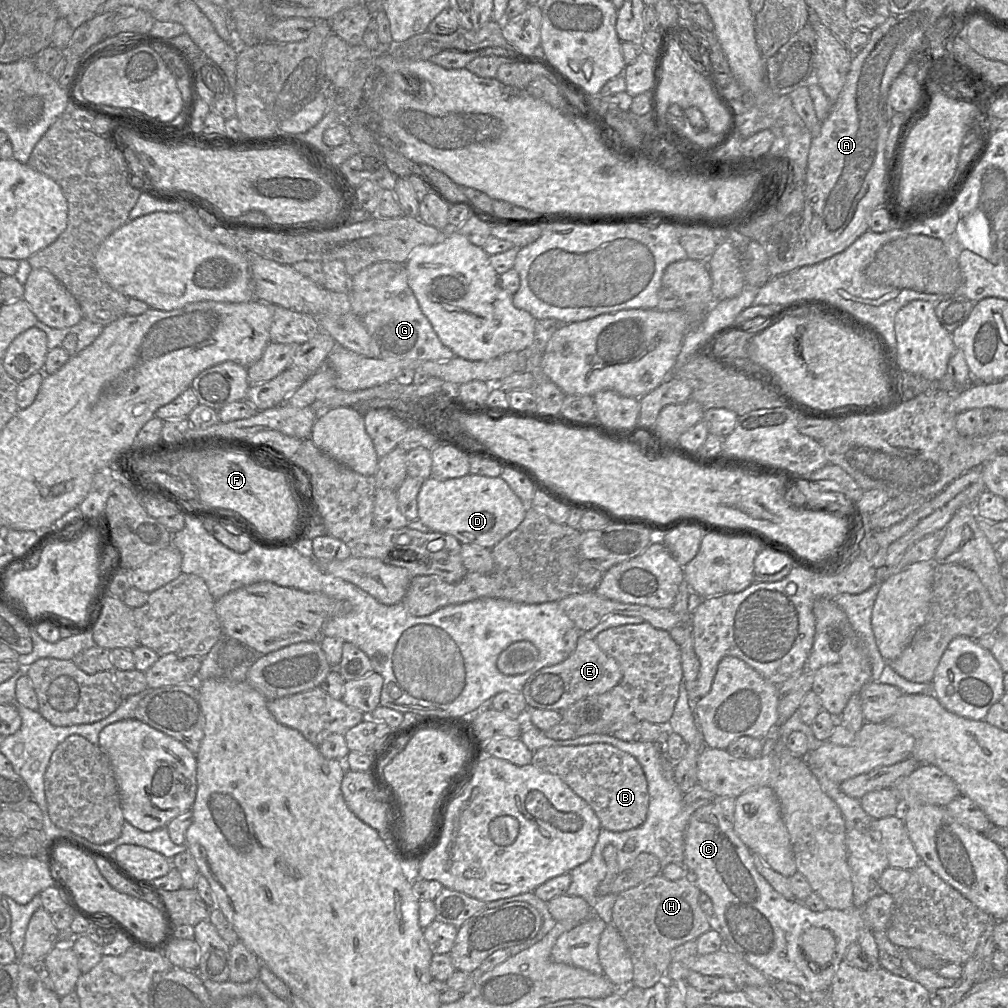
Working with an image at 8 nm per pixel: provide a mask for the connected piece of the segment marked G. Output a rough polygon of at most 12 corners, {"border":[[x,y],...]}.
{"border":[[405,263],[350,278],[352,312],[379,358],[449,360]]}

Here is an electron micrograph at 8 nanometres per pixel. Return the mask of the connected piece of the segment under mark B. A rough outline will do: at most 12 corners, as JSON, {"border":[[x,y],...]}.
{"border":[[611,744],[545,746],[558,775],[604,829],[646,820],[642,767]]}

